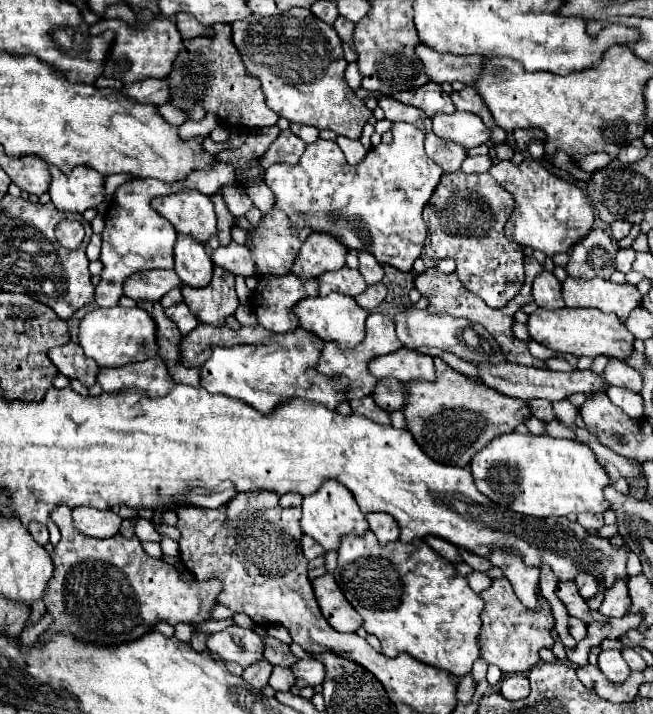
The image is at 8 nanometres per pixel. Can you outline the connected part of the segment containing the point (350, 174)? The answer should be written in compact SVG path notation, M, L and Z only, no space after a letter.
M402 121L392 125L392 143L370 149L358 165L350 165L334 141L310 143L296 165L274 163L266 169L264 183L274 193L274 207L248 231L256 275L288 275L300 245L316 231L338 237L348 249L372 253L378 263L412 271L426 239L422 209L442 173L424 153L424 133Z

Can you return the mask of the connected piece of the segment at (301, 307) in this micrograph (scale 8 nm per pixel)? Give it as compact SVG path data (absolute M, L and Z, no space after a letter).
M328 293L326 297L318 295L318 297L302 299L300 303L296 303L296 307L292 311L298 317L302 329L318 335L324 341L338 341L338 343L342 343L342 347L354 347L364 337L364 321L368 317L368 311L358 307L358 303L348 295Z

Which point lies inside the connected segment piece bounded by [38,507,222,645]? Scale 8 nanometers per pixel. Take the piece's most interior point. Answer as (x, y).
(110, 591)

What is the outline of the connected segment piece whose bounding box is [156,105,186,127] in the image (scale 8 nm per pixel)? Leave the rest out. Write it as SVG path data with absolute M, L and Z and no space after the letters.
M160 105L160 107L156 107L158 109L158 113L170 123L170 125L182 125L184 121L186 121L186 117L182 117L182 113L178 113L176 109L172 109L172 105Z

